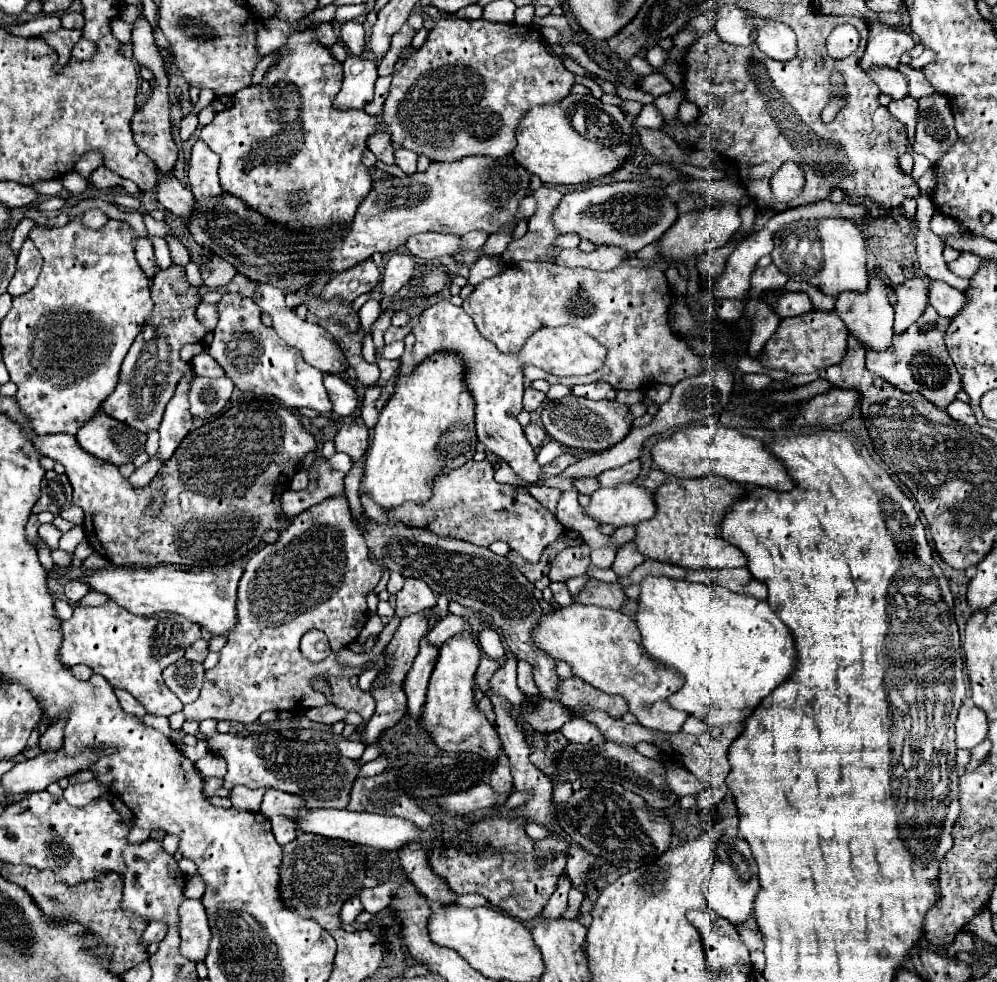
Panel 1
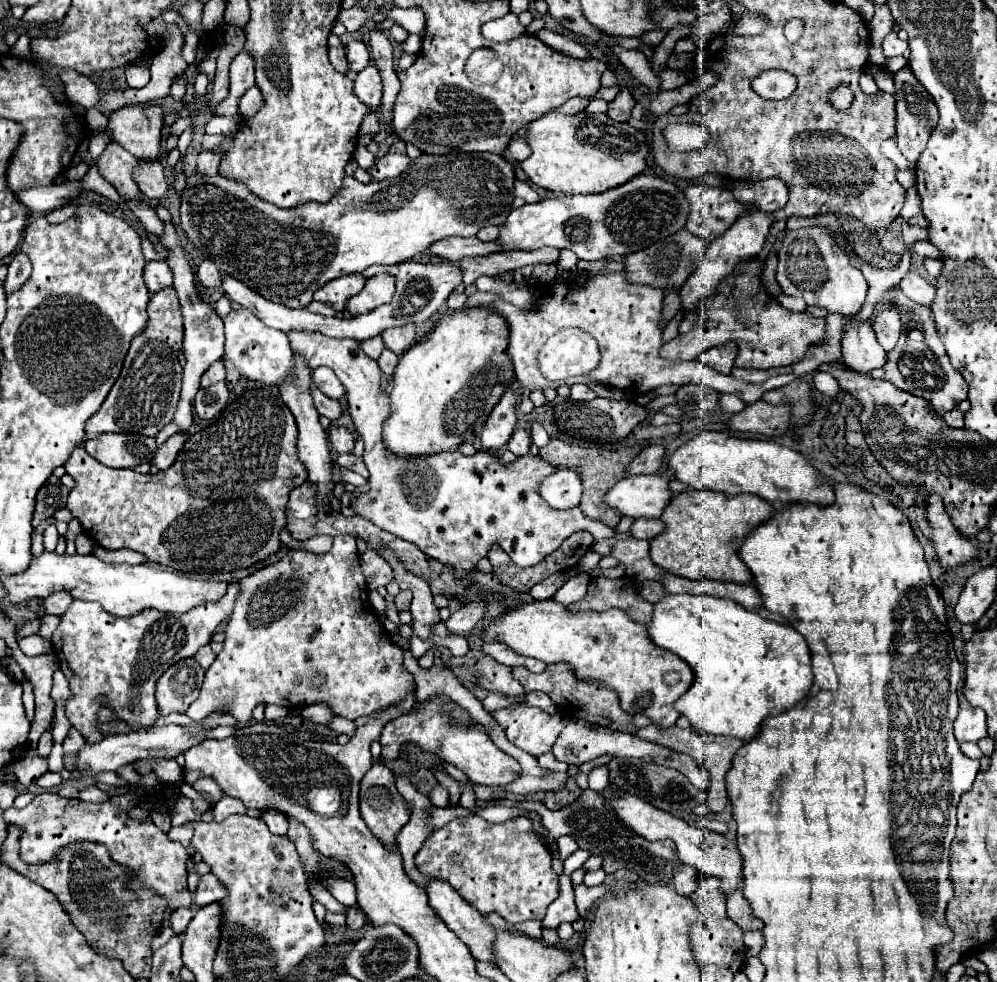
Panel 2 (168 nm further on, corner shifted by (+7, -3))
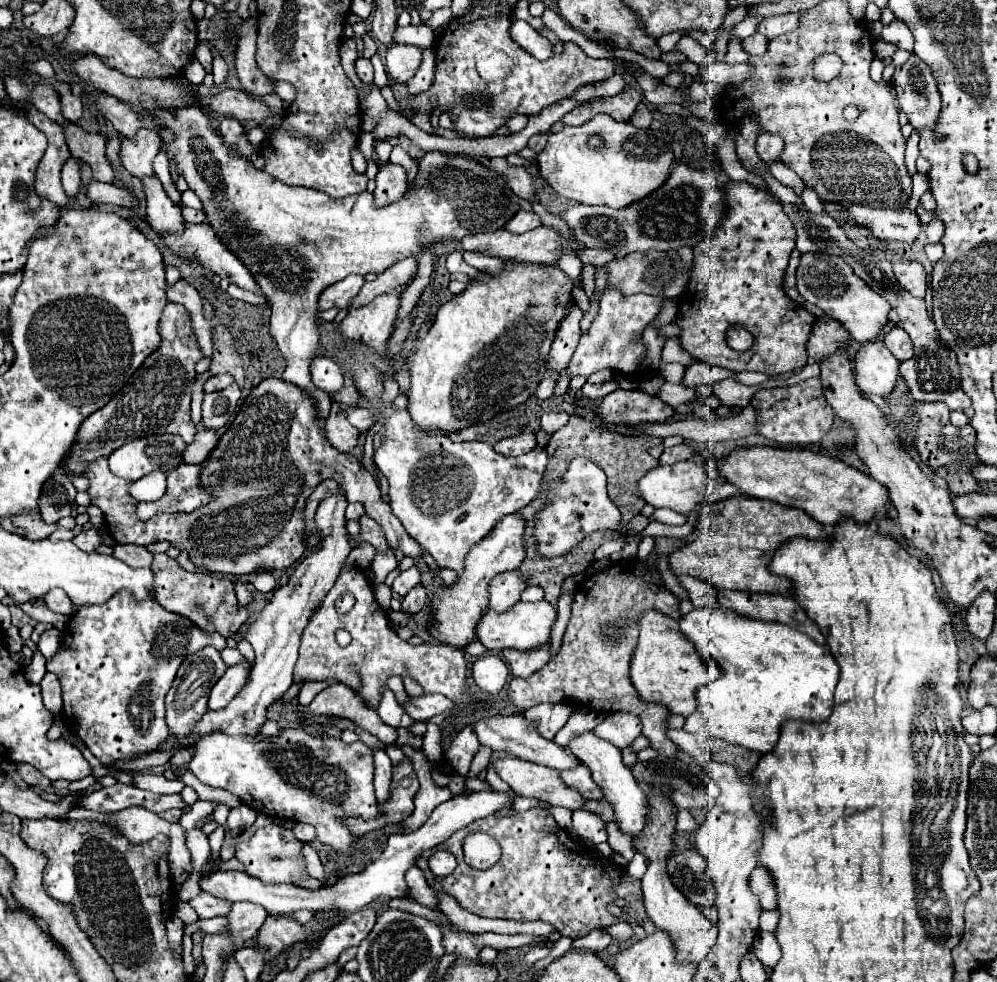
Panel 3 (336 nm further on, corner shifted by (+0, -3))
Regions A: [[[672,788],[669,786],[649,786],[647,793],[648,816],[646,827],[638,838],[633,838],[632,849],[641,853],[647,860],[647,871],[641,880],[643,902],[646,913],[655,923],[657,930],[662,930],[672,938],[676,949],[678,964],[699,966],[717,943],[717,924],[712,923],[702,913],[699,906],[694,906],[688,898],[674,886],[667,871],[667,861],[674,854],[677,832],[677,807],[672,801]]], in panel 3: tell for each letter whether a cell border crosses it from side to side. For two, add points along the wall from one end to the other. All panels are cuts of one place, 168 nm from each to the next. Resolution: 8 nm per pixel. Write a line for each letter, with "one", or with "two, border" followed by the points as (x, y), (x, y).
A: one

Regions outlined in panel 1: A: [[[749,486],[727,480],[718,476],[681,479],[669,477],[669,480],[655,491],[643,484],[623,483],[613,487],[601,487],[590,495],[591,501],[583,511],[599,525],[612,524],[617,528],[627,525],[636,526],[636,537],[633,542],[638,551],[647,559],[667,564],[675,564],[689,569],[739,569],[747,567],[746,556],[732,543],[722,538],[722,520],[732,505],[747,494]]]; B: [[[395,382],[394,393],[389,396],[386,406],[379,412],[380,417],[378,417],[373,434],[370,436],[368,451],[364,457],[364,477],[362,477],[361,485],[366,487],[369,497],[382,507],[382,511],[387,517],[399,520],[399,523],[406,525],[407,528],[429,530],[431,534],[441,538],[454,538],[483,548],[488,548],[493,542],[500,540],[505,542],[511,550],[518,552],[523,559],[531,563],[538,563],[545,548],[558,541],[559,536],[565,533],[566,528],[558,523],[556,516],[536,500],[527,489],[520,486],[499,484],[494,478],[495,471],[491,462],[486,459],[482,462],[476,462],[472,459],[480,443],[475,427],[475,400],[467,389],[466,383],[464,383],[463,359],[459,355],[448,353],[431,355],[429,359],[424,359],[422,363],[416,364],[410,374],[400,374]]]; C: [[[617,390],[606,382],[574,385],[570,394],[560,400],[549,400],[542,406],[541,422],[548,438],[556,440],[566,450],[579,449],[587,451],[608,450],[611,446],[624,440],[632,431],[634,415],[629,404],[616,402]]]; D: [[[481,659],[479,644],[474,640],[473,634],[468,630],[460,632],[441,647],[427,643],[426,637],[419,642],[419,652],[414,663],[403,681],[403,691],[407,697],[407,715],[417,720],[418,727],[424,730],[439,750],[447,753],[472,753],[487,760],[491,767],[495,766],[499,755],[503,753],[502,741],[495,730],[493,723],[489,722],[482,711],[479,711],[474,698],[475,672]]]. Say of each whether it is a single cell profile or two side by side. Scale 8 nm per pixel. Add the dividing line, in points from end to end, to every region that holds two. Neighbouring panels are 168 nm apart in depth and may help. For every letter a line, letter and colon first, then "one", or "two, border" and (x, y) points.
A: two, border (654, 491), (653, 500), (656, 508), (654, 514), (634, 524)
B: two, border (471, 459), (453, 470), (438, 474), (432, 481), (431, 495), (426, 501), (382, 508)
C: two, border (570, 393), (595, 400), (614, 400)
D: two, border (440, 647), (427, 683), (424, 707), (417, 720)

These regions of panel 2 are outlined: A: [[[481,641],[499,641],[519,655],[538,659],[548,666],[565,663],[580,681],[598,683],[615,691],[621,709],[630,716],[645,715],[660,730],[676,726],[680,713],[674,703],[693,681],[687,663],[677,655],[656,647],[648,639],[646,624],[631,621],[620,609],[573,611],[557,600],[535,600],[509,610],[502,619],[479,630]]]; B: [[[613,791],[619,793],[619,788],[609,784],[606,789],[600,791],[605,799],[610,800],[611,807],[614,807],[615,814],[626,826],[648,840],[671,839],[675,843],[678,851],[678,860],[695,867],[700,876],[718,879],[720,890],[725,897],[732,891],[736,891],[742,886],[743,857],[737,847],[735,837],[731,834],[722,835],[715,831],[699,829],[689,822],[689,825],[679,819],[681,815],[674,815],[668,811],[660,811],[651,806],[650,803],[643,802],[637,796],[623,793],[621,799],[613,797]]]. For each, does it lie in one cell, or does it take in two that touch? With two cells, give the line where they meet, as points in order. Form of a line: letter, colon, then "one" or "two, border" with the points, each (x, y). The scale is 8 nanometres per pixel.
A: one
B: one

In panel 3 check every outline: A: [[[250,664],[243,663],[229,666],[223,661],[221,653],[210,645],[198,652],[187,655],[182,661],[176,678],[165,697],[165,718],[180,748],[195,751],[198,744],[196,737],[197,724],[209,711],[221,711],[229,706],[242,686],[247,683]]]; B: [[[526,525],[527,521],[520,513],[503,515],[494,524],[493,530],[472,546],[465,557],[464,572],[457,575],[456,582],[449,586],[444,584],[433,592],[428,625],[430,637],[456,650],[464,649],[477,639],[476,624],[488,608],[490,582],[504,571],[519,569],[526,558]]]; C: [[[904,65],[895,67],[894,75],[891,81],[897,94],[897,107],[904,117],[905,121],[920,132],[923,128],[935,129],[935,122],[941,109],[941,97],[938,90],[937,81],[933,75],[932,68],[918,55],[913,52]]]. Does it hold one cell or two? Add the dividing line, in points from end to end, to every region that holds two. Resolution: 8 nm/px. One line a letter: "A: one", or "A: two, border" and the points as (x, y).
A: two, border (229, 666), (209, 691), (206, 706), (208, 709)
B: one
C: one

